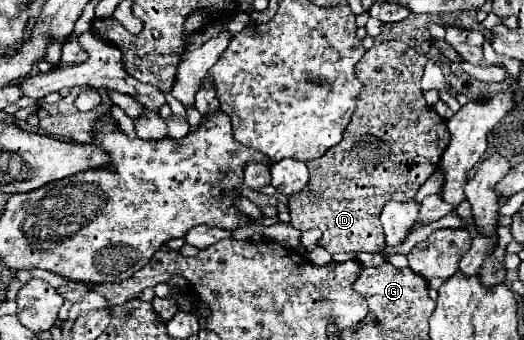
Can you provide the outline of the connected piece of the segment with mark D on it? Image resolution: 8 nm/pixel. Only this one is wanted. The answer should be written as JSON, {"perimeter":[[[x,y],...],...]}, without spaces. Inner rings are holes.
{"perimeter":[[[383,41],[371,47],[357,63],[357,77],[363,83],[363,93],[357,101],[357,111],[343,133],[343,141],[331,147],[321,159],[307,163],[311,179],[307,187],[289,199],[291,225],[299,231],[321,229],[321,247],[329,253],[379,253],[385,249],[385,233],[379,221],[381,209],[387,201],[407,201],[415,197],[419,187],[439,167],[441,155],[449,145],[449,131],[445,119],[425,103],[421,91],[421,77],[427,57],[401,41]]]}

